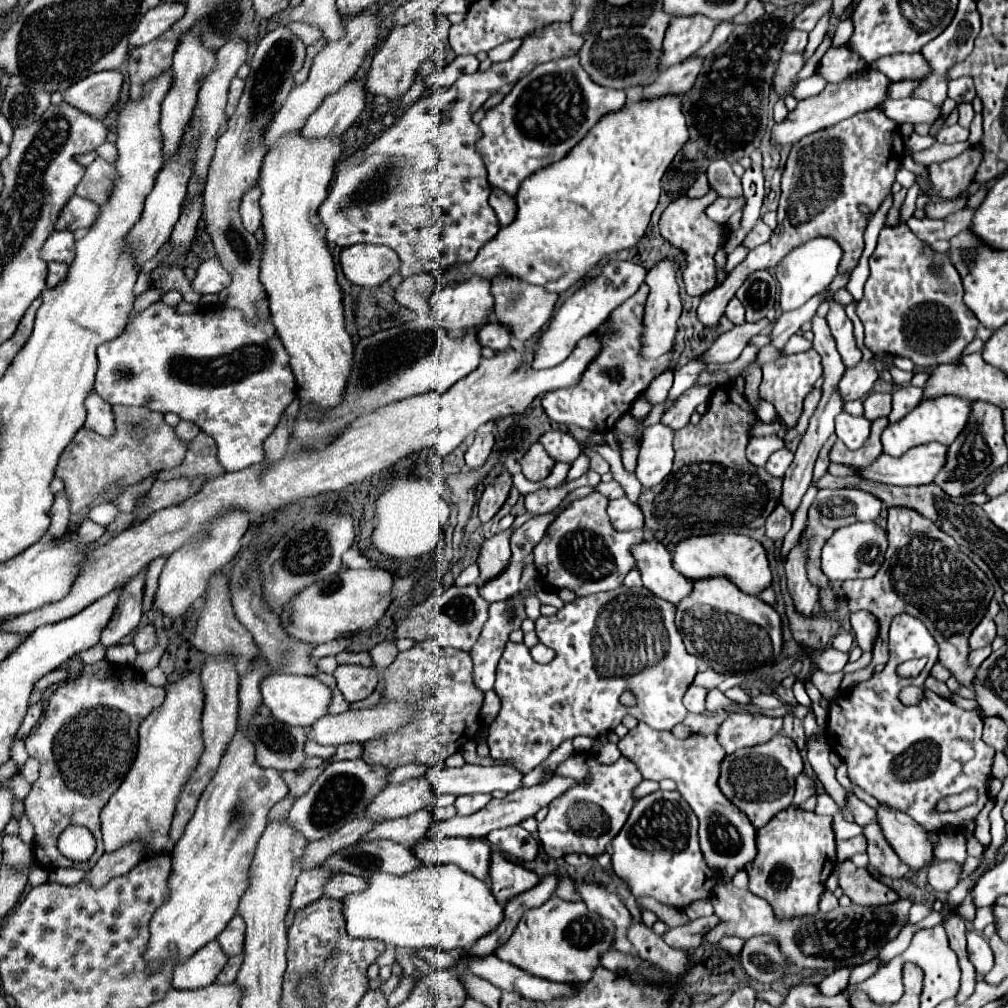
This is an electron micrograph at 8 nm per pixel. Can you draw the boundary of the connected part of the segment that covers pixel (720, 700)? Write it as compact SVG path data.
M718 689L710 690L706 696L706 710L710 712L714 712L715 710L723 708L726 705L734 706L735 711L747 713L744 709L741 709L737 705L735 705L730 699L728 699L724 693L722 693Z

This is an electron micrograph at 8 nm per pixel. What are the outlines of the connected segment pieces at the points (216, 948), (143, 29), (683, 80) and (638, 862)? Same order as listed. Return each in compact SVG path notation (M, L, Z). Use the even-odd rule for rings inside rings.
M212 941L204 949L200 949L192 959L188 959L188 963L182 963L174 969L172 985L176 989L208 987L224 969L224 963L228 963L228 955L222 951L218 941Z
M162 1L142 17L138 27L130 35L130 45L140 47L154 41L164 31L168 31L178 19L182 19L184 11L186 5L182 1Z
M690 57L682 63L676 63L668 69L664 69L660 75L656 75L656 79L644 87L642 95L644 97L660 97L660 95L668 95L668 93L686 93L702 67L704 59L702 57Z
M660 789L636 801L624 831L612 839L612 869L628 883L636 899L654 897L676 909L710 899L716 885L716 875L708 869L700 851L698 819L678 791Z

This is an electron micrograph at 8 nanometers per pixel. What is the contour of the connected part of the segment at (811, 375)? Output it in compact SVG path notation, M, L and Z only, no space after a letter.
M808 349L804 353L796 353L796 355L788 355L788 357L780 357L778 361L762 365L760 395L762 395L762 399L770 401L776 407L778 415L782 417L782 421L788 427L794 427L796 419L802 413L802 401L812 391L812 385L820 375L822 375L820 355L814 349Z

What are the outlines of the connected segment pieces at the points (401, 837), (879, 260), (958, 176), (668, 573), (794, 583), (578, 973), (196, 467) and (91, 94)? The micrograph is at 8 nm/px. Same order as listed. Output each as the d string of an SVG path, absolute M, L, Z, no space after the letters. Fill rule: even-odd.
M420 809L410 817L404 819L390 819L384 823L378 823L368 835L362 837L362 841L372 841L372 839L390 839L394 843L400 843L404 847L412 847L414 843L424 839L424 831L436 823L434 815L430 809Z
M908 225L884 227L878 237L876 251L870 257L870 277L864 285L864 297L856 303L856 315L860 317L866 333L866 347L874 353L888 353L892 357L908 357L916 367L928 369L942 363L954 363L964 347L976 337L978 319L964 307L962 281L948 253L936 253L922 243Z
M970 147L962 155L928 165L930 181L932 181L932 195L940 199L956 199L972 185L972 177L980 163L980 149Z
M656 539L638 543L632 547L636 569L642 575L642 583L660 599L678 605L692 591L692 583L672 567L672 553Z
M796 545L786 561L786 579L788 579L788 593L794 599L794 609L800 615L812 615L818 607L818 589L806 577L806 559L800 545Z
M552 897L544 905L524 911L516 931L494 953L498 959L524 969L530 975L558 983L580 983L592 977L598 955L612 945L612 939L614 925L608 919L588 911L584 903L568 903L560 897Z
M198 433L188 443L188 453L180 465L171 470L163 470L157 473L156 478L170 480L176 477L198 477L204 475L208 479L214 479L222 475L224 469L216 461L216 443L210 435Z
M100 71L88 75L64 91L64 101L94 119L104 121L110 111L114 111L120 101L122 73L120 71Z

